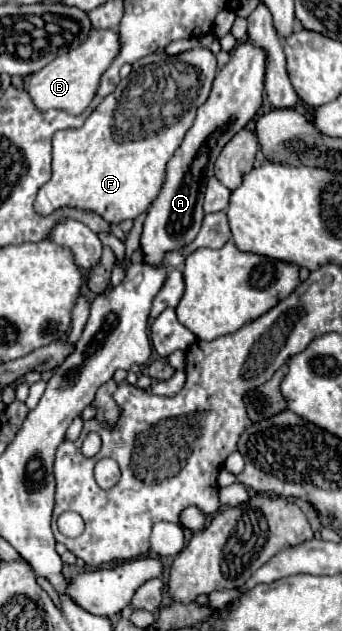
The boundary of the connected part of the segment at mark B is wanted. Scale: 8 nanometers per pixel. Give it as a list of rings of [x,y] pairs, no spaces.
[[[93,29],[89,39],[81,43],[77,49],[71,49],[69,53],[59,55],[41,71],[31,73],[25,81],[25,89],[33,97],[39,111],[65,109],[71,115],[79,115],[91,103],[93,95],[97,93],[97,83],[101,81],[101,75],[107,71],[109,63],[113,63],[119,51],[121,51],[121,41],[117,35],[117,29],[109,29],[109,31]]]

